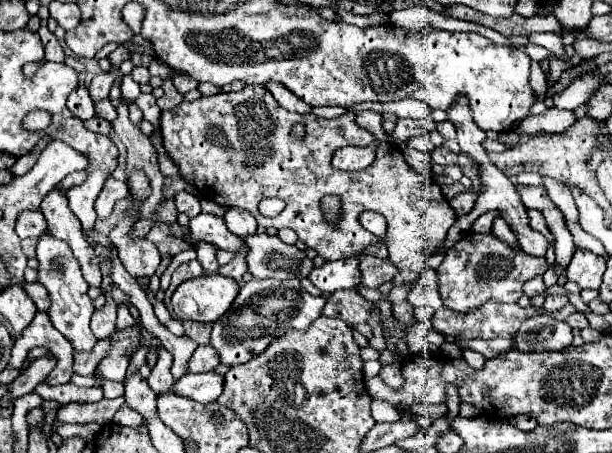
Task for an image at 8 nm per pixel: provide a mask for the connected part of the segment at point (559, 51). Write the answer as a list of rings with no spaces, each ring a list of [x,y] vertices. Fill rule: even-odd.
[[[532,33],[530,41],[546,48],[556,59],[570,59],[562,42],[563,36],[558,33]]]

